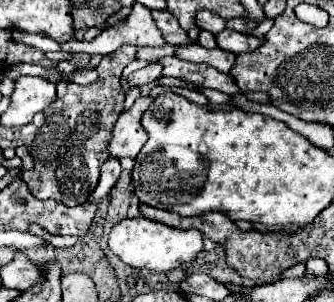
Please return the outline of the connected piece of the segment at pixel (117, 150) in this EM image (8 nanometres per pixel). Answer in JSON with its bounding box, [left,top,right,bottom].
[109,96,153,160]

